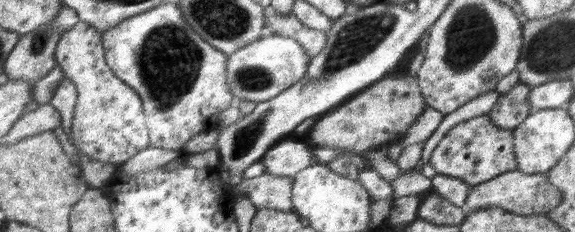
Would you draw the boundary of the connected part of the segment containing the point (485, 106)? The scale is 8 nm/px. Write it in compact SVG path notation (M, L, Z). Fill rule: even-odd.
M490 90L490 93L482 93L482 95L474 97L474 101L468 101L468 103L464 103L464 105L461 105L458 109L446 114L436 130L424 142L422 157L420 158L420 161L418 161L417 165L414 166L414 172L421 173L422 165L430 161L432 152L446 132L462 121L467 121L472 117L488 114L496 104L499 96L500 93L497 90Z

